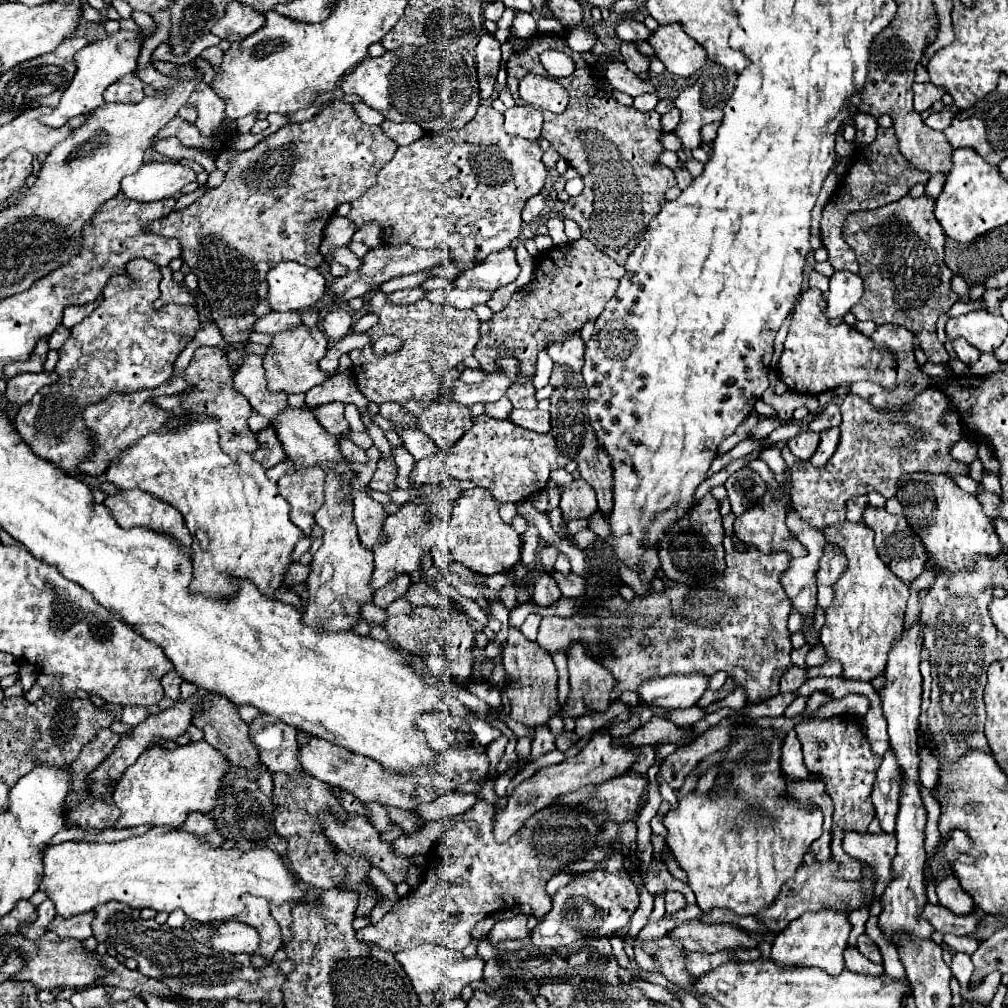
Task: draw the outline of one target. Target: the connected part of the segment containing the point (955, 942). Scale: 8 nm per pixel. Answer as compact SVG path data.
M950 934L948 937L944 937L943 942L950 949L962 951L962 953L968 953L968 955L972 955L976 951L976 947L978 947L978 939L974 939L972 935L955 936Z

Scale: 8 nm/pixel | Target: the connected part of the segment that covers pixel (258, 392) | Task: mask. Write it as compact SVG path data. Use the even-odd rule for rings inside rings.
M250 353L248 359L240 363L238 371L234 373L234 387L250 401L254 411L268 417L270 421L272 421L274 411L282 411L288 405L286 393L282 391L272 393L268 389L268 379L262 367L262 355Z

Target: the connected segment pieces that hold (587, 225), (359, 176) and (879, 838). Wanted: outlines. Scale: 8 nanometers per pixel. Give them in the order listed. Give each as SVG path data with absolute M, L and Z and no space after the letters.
M552 33L534 35L524 53L512 53L506 63L508 85L518 85L528 73L546 75L546 69L538 59L546 49L566 53L576 65L570 77L556 79L570 95L566 111L560 115L542 111L542 137L550 141L550 145L582 175L584 181L584 191L566 201L564 217L576 221L588 241L594 245L604 245L602 249L606 249L606 253L610 253L618 265L624 265L626 257L646 233L650 221L666 203L664 191L676 185L674 173L668 167L654 167L658 153L662 151L660 115L656 111L640 113L634 107L624 107L614 101L604 89L598 87L594 71L580 59L576 51L568 47L566 39Z
M332 101L320 109L310 121L288 123L276 133L262 139L256 147L234 155L224 183L208 191L196 203L182 211L172 211L164 219L152 223L148 229L164 237L176 237L182 245L182 261L198 277L198 287L208 299L212 319L216 321L224 339L242 349L248 343L246 333L252 323L270 311L266 301L266 271L280 261L296 261L316 267L322 263L318 253L322 233L340 203L356 199L372 183L376 171L392 159L396 143L384 135L380 125L366 125L356 115L354 107L344 101Z
M846 831L842 839L842 849L854 859L872 863L876 867L880 879L876 881L876 901L878 901L880 893L884 893L884 883L892 879L892 875L888 875L888 867L892 863L892 855L896 855L896 837L888 833L874 835L874 833Z

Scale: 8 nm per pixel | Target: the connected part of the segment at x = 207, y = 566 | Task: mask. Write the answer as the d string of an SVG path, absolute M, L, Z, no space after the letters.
M168 395L168 397L152 399L154 405L174 413L178 419L188 419L188 423L180 425L178 429L164 425L162 429L150 435L144 435L144 439L134 441L110 463L106 471L106 481L112 481L116 489L148 491L182 513L184 523L194 537L194 545L190 549L192 565L194 565L192 591L204 591L206 595L228 595L228 591L232 591L232 583L228 583L228 579L236 577L236 579L250 579L264 595L272 597L274 589L282 585L284 569L292 563L290 561L292 547L302 537L300 529L288 517L290 507L276 491L276 483L268 479L264 467L256 463L252 455L238 453L238 459L232 461L220 449L216 417L212 419L212 415L188 413L182 407L182 401L184 401L184 395Z

